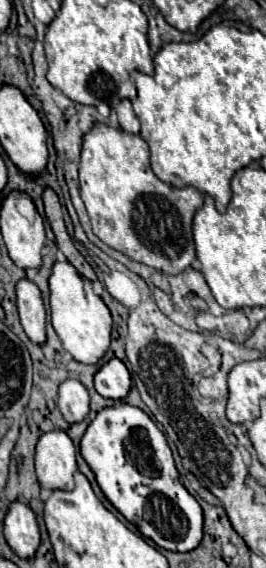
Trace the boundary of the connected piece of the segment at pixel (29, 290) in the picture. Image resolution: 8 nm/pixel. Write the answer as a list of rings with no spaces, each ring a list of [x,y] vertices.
[[[20,280],[16,284],[16,306],[20,314],[20,324],[32,344],[42,346],[46,342],[46,310],[40,290],[30,280]]]

